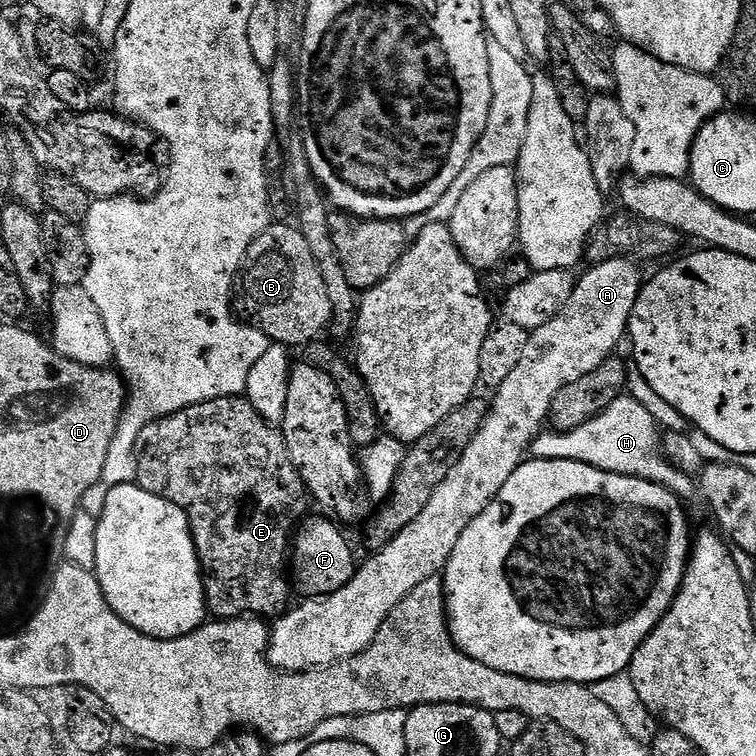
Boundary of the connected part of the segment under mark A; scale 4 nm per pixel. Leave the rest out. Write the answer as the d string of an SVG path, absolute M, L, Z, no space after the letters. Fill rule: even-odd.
M616 257L591 265L587 269L589 272L577 279L576 289L572 291L570 302L566 302L564 309L553 320L546 322L546 326L531 329L526 350L522 350L522 362L518 362L510 378L506 378L506 382L495 389L493 396L496 397L491 397L488 417L482 430L474 434L474 442L470 442L466 454L462 454L438 490L434 490L430 502L426 502L426 510L422 510L422 514L418 514L418 518L414 518L414 522L410 522L410 526L406 526L406 530L402 530L385 548L373 551L372 557L357 567L354 578L350 578L342 590L329 596L305 599L305 604L285 611L271 625L266 655L273 668L281 672L310 672L338 664L341 660L351 660L372 645L382 622L386 622L394 606L410 595L414 586L422 586L426 578L443 573L466 526L470 526L470 522L474 522L474 518L478 518L478 514L490 506L502 486L510 482L510 474L514 474L514 470L518 470L518 466L524 463L532 441L549 419L554 398L558 398L563 388L578 382L578 378L598 370L598 366L605 364L615 353L612 351L619 346L620 339L625 339L634 302L646 283L646 276L640 273L639 267L641 265L631 257Z

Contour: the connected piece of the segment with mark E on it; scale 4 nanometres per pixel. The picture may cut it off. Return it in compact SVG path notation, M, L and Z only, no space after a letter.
M243 395L214 398L212 401L204 401L201 404L191 405L189 408L180 409L146 426L137 438L135 460L137 462L135 483L145 488L146 491L153 492L155 496L174 502L188 515L196 550L200 555L203 571L208 575L206 593L209 613L222 620L279 617L289 607L288 599L291 598L292 592L294 593L293 585L290 583L290 549L294 543L294 533L301 521L305 519L304 511L307 510L308 504L310 505L310 493L304 487L300 471L294 466L288 443L284 441L283 431L277 425L269 424L264 420L262 414Z

